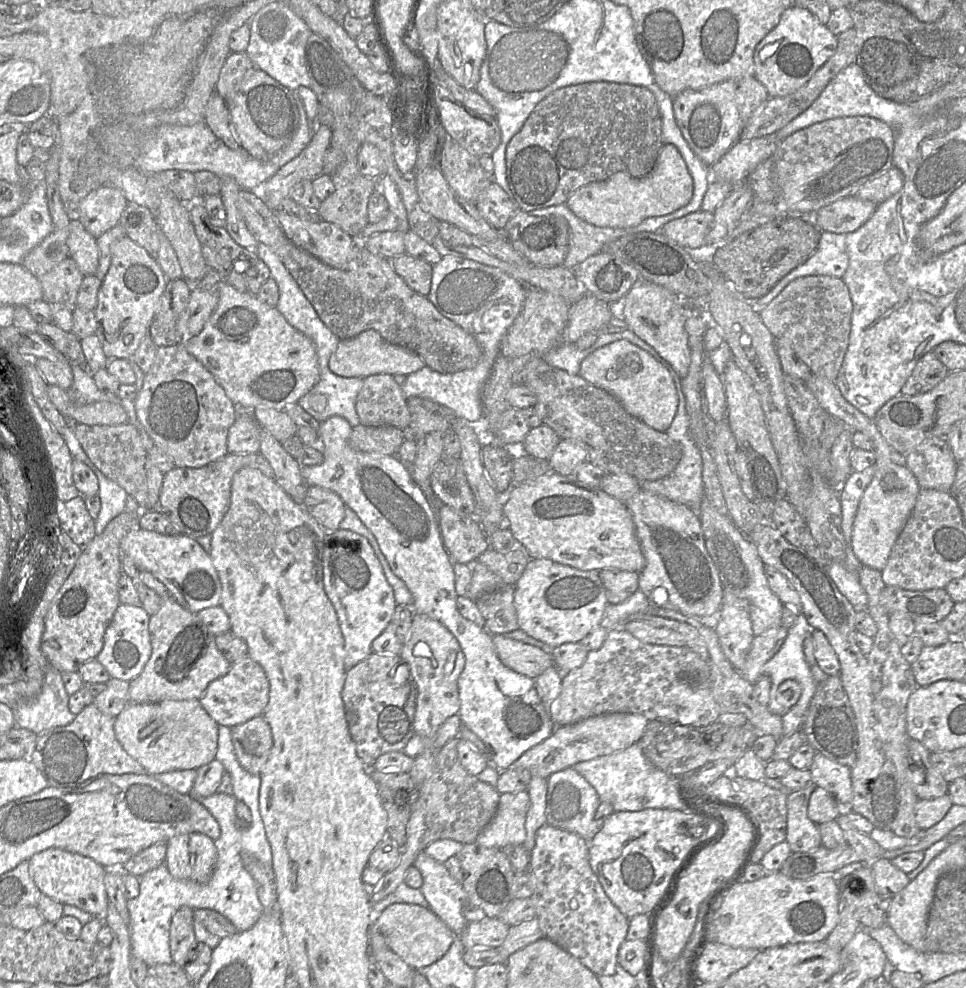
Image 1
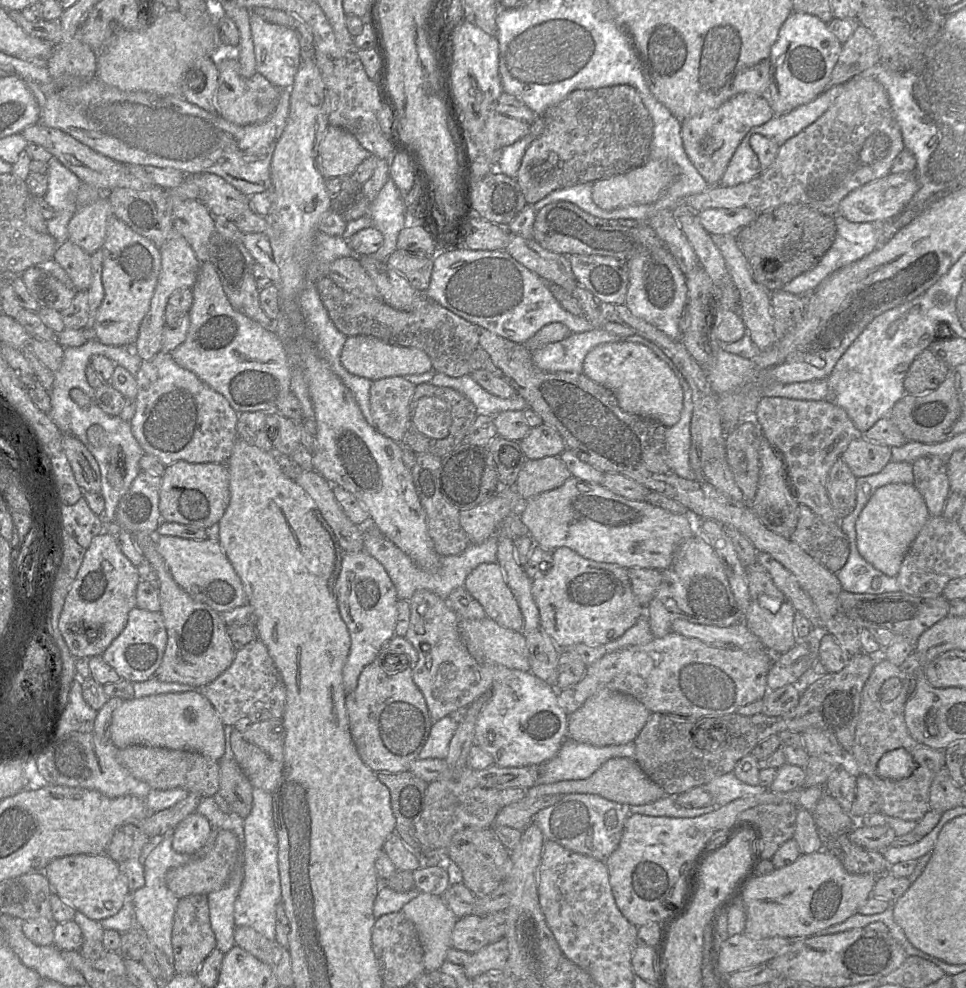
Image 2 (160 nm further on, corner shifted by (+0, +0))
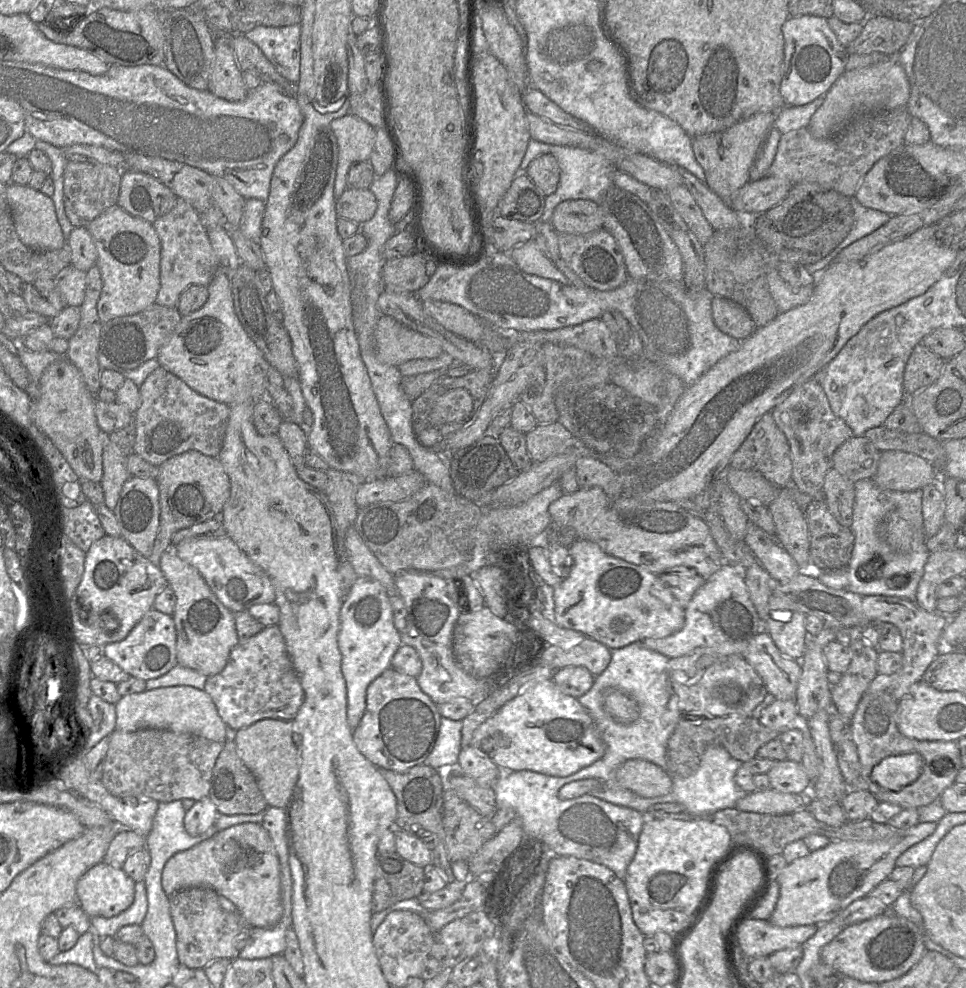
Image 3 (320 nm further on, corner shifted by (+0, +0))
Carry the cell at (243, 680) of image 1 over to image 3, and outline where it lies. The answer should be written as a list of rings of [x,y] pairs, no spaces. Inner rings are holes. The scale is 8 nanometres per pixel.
[[[278,625],[265,627],[260,633],[240,641],[230,652],[224,670],[207,678],[204,691],[212,698],[225,724],[235,730],[248,727],[262,719],[293,720],[305,699]]]

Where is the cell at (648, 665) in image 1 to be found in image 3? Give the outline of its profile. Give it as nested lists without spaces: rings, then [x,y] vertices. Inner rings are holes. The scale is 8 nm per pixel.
[[[708,648],[670,659],[669,679],[680,712],[705,718],[749,716],[768,693],[761,677],[745,659],[719,655]]]

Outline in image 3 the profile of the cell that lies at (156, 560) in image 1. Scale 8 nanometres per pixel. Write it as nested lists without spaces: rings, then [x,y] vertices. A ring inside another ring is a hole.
[[[231,538],[183,540],[173,551],[199,571],[219,601],[231,612],[245,611],[256,604],[274,603],[275,589],[270,578]]]

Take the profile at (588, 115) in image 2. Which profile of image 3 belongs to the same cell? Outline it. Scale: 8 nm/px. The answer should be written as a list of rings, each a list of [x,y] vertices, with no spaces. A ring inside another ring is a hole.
[[[543,154],[533,159],[525,174],[544,196],[549,196],[556,191],[560,179],[560,169],[553,155]]]

